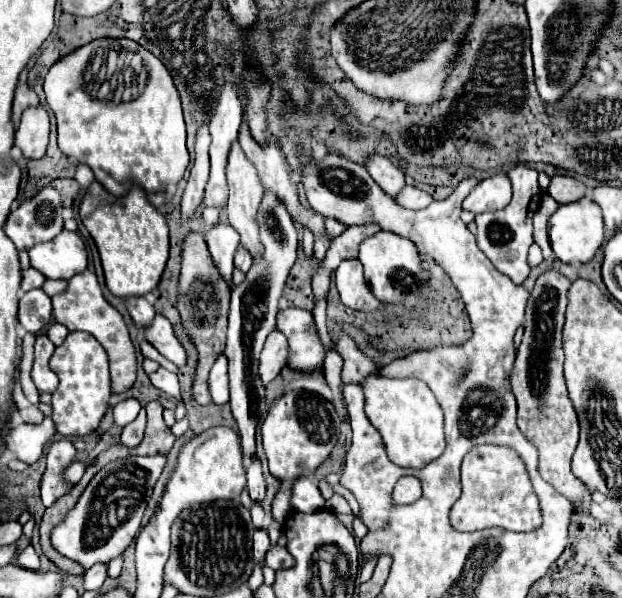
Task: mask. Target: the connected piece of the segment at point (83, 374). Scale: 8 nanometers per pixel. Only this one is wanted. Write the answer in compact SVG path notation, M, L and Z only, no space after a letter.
M75 331L69 333L65 343L59 345L51 357L51 369L59 377L59 387L53 393L53 413L51 419L55 423L57 433L65 437L83 437L97 429L111 397L111 381L109 381L109 361L103 347L89 333Z

